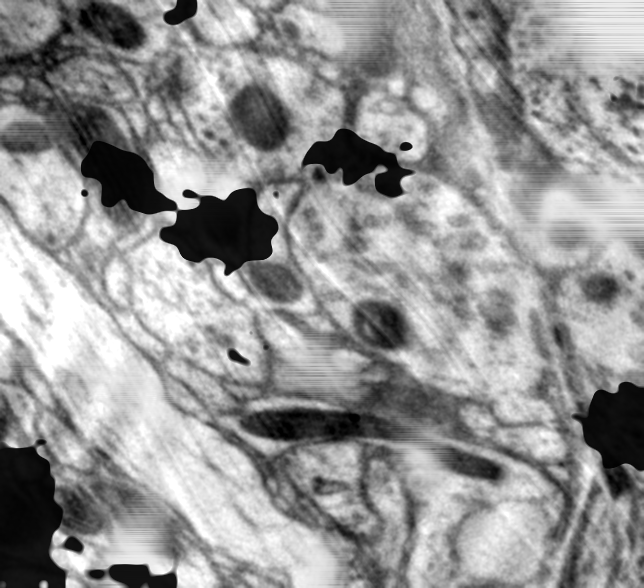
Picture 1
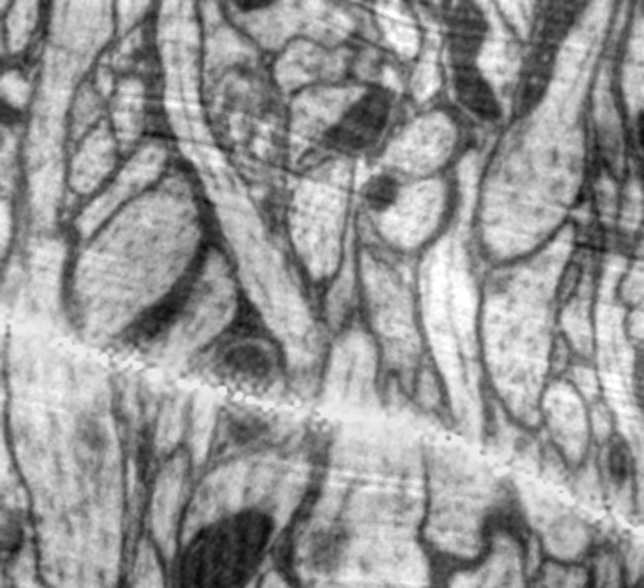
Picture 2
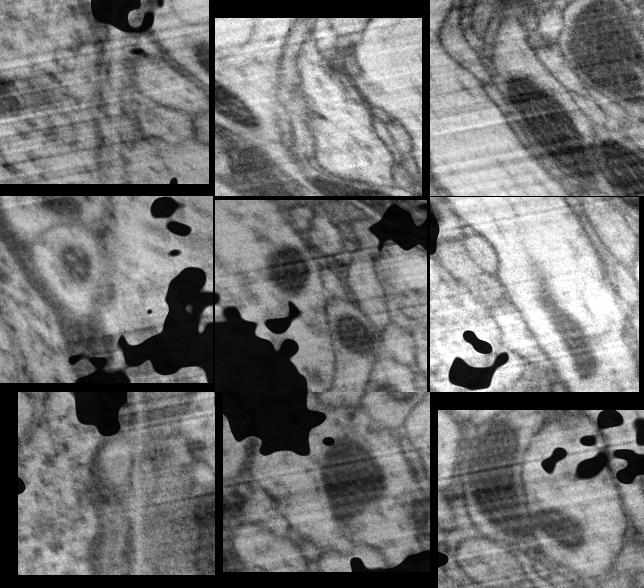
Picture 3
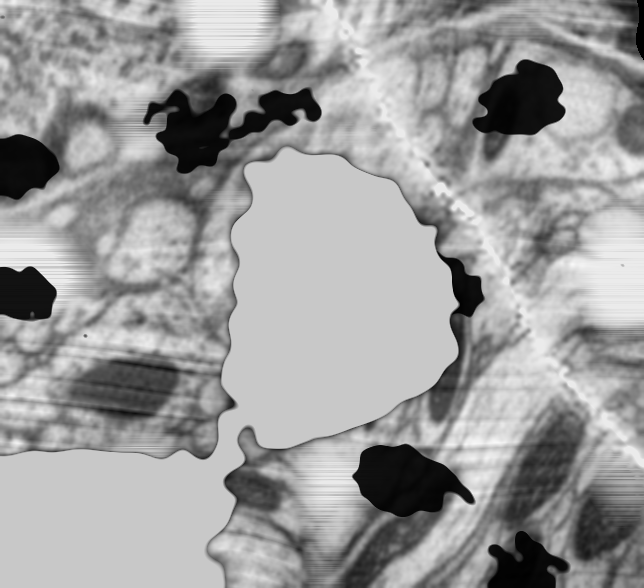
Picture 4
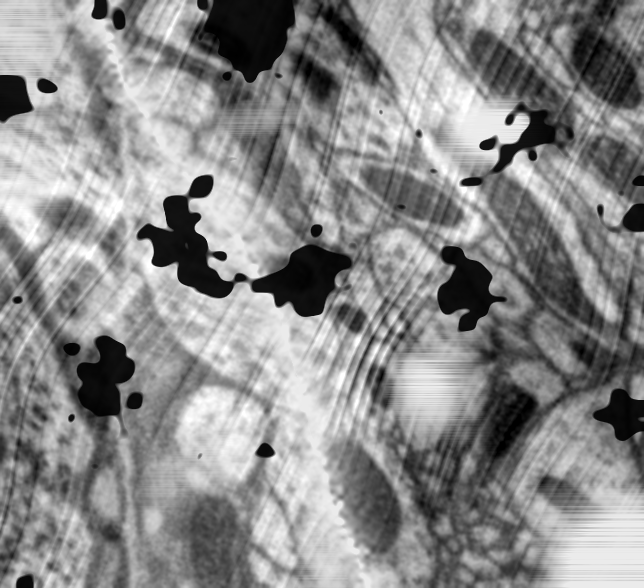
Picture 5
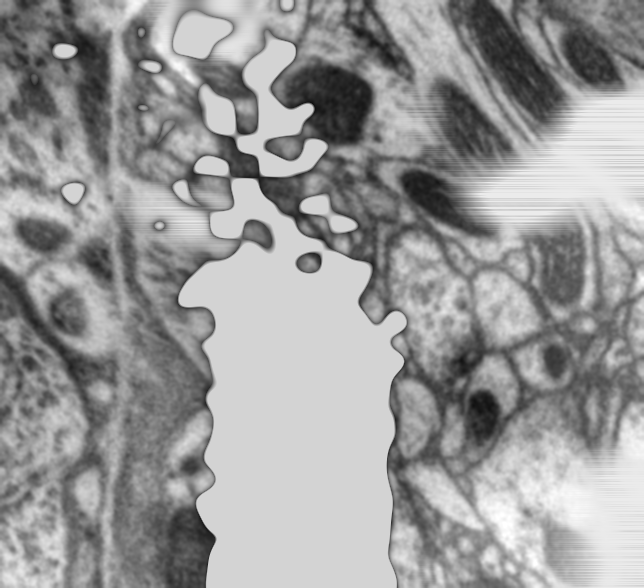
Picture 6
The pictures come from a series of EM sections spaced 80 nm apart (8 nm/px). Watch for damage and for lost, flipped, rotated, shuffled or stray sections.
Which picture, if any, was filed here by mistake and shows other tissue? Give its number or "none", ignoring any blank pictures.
2

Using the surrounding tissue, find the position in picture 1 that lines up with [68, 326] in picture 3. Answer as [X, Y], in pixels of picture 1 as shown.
[548, 163]

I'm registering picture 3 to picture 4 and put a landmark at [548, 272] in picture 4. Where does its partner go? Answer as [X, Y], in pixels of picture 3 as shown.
[370, 73]

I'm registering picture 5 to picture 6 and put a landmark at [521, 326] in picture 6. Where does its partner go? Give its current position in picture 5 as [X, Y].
[535, 318]

